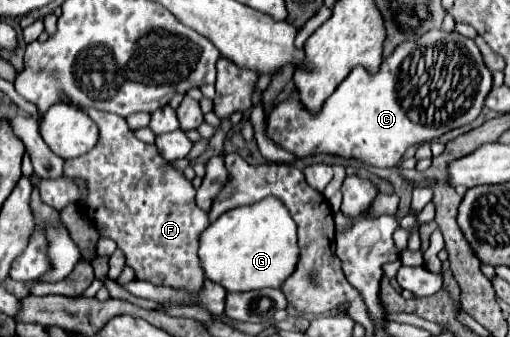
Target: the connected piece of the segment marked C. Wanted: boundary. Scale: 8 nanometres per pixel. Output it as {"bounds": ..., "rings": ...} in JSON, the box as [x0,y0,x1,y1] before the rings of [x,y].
{"bounds":[267,30,491,168],"rings":[[[431,30],[419,40],[399,44],[397,50],[391,54],[391,58],[383,60],[377,74],[369,74],[363,68],[353,68],[351,74],[325,100],[319,112],[309,112],[299,98],[299,90],[293,88],[293,92],[273,108],[271,120],[267,122],[267,136],[277,146],[283,146],[297,158],[331,154],[345,160],[359,160],[375,168],[393,168],[399,166],[403,152],[409,146],[435,140],[441,134],[475,120],[483,108],[487,90],[491,90],[491,72],[483,64],[481,52],[475,46],[475,42],[457,32],[447,34]]]}

